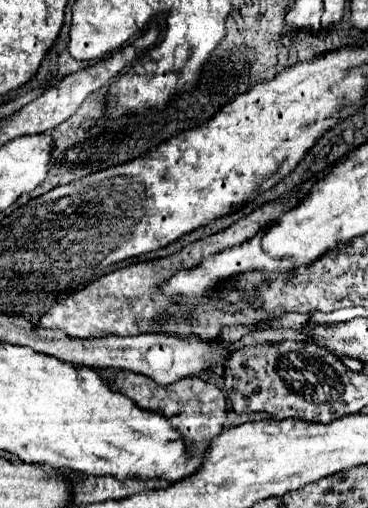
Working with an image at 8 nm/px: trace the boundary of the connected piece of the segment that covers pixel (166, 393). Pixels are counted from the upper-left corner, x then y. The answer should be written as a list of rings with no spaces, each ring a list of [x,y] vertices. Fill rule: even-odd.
[[[121,371],[117,375],[117,389],[123,391],[123,395],[127,395],[129,399],[133,399],[139,407],[149,411],[161,411],[163,415],[167,415],[173,421],[173,427],[183,433],[187,453],[191,455],[203,455],[203,451],[209,449],[209,443],[223,431],[227,411],[225,393],[217,385],[205,383],[197,377],[185,377],[173,385],[161,387],[159,383],[153,383],[153,379],[149,379],[147,375]]]

